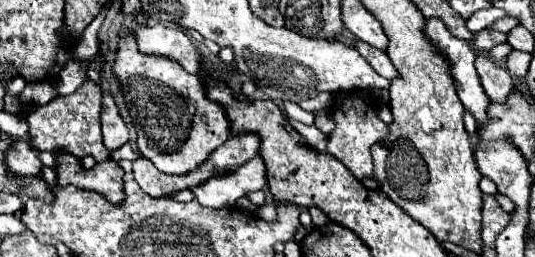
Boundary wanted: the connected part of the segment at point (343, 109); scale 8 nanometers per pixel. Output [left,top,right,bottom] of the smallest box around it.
[327,92,387,180]

